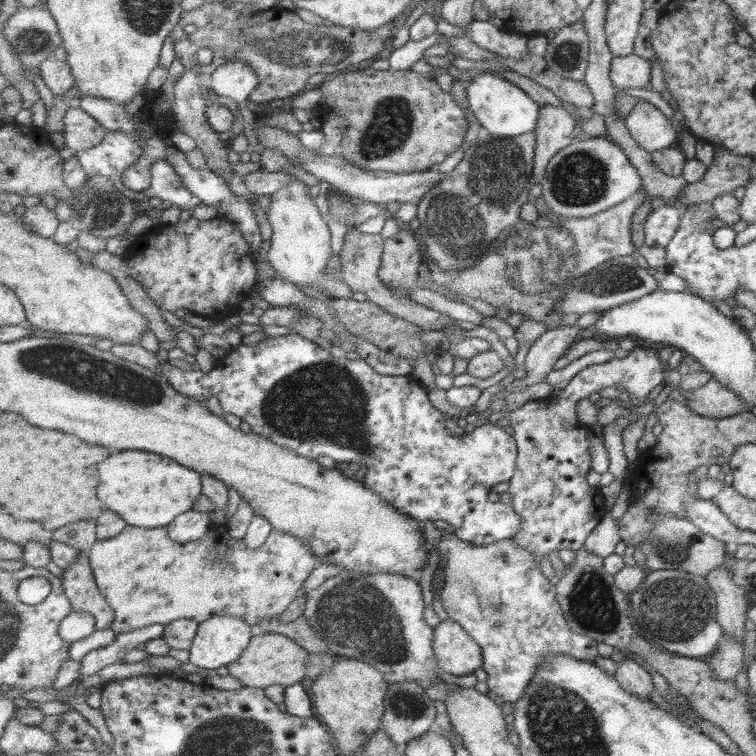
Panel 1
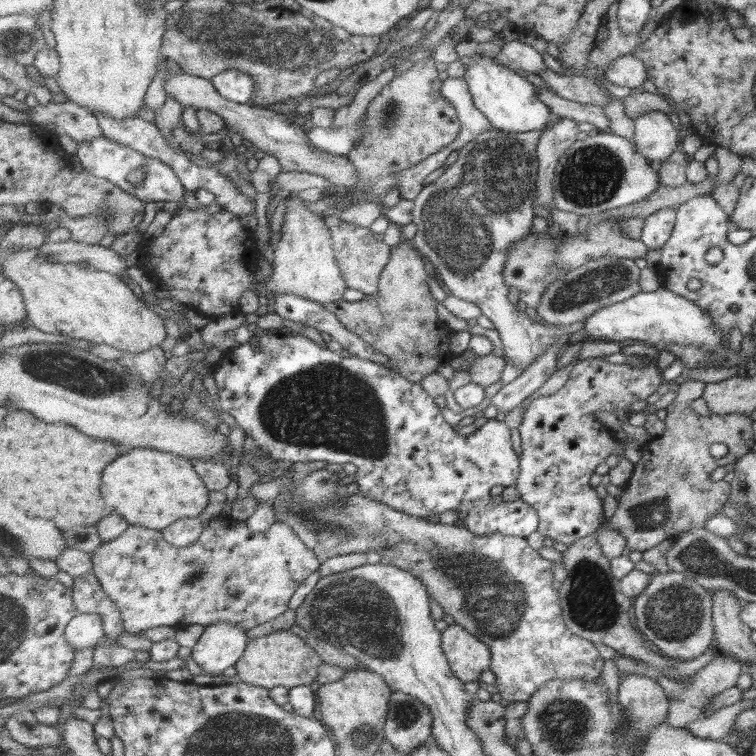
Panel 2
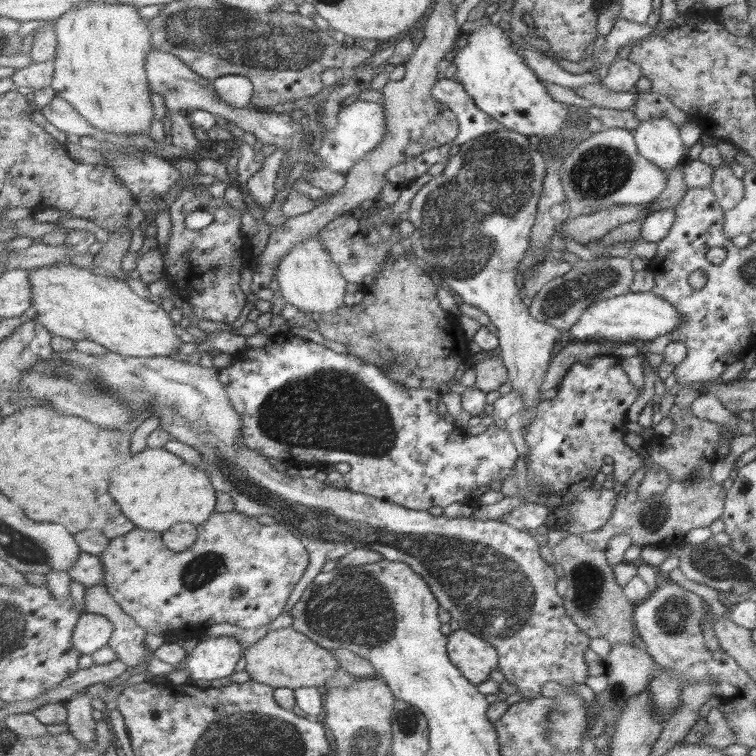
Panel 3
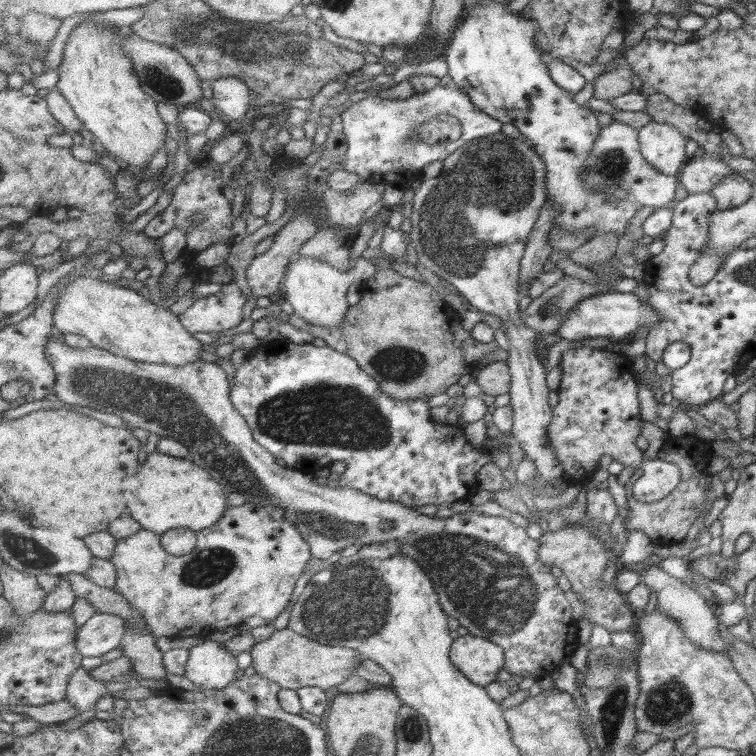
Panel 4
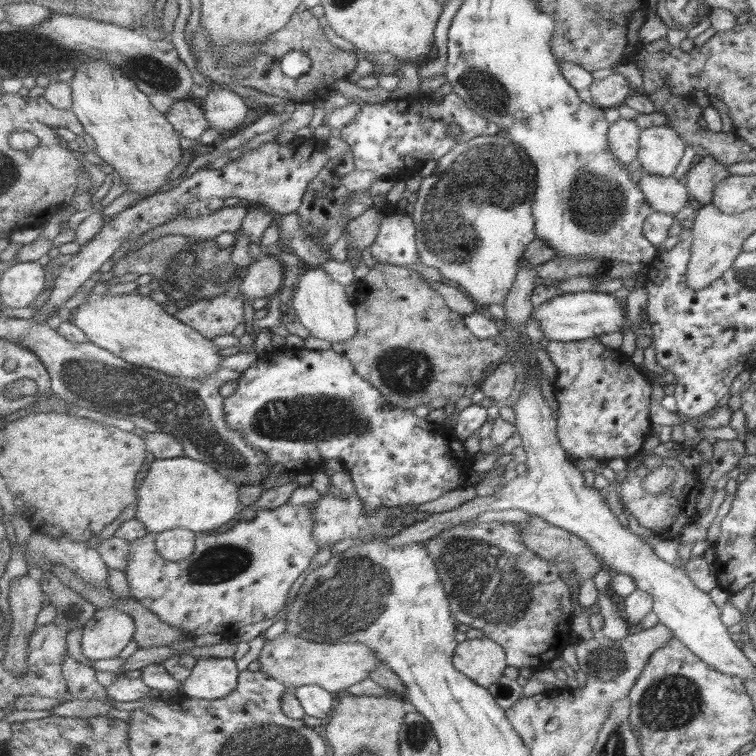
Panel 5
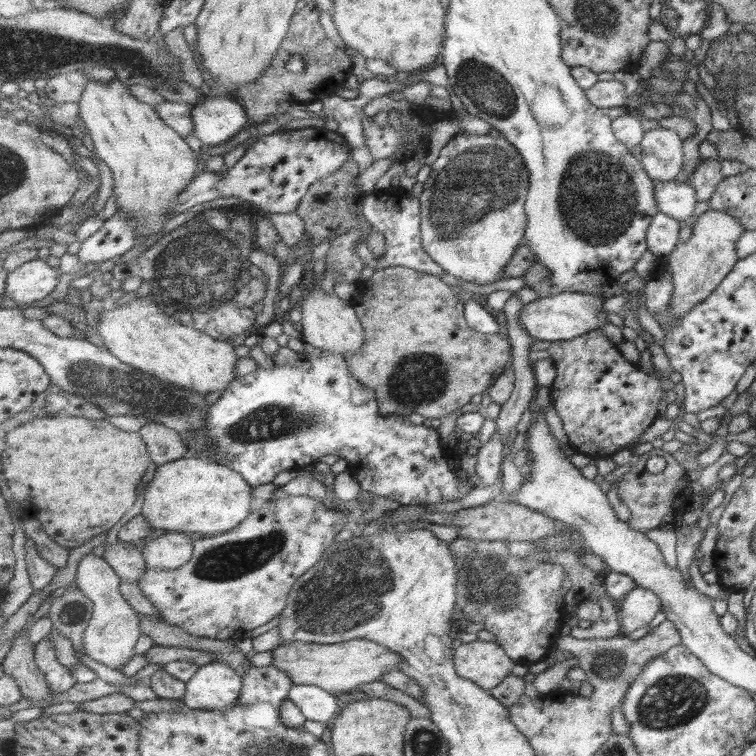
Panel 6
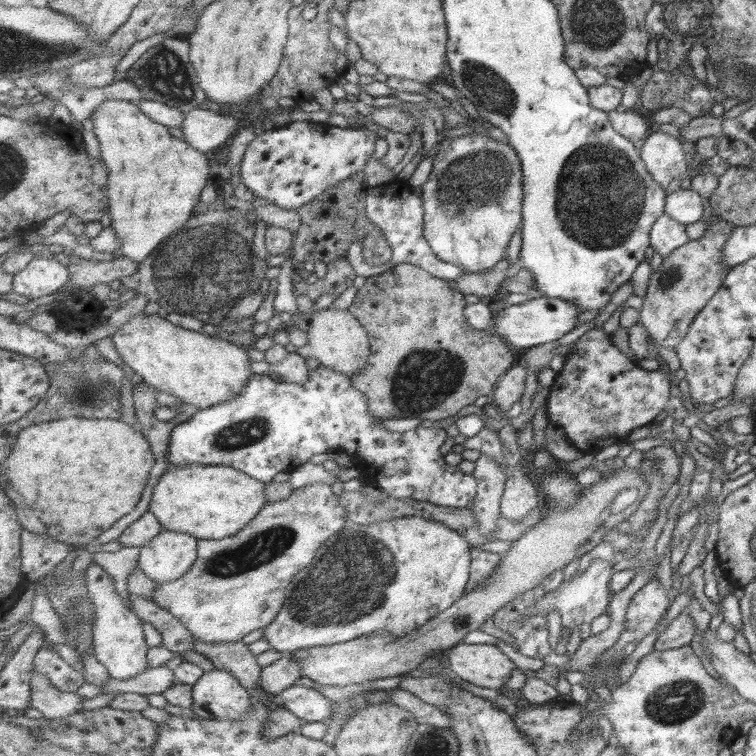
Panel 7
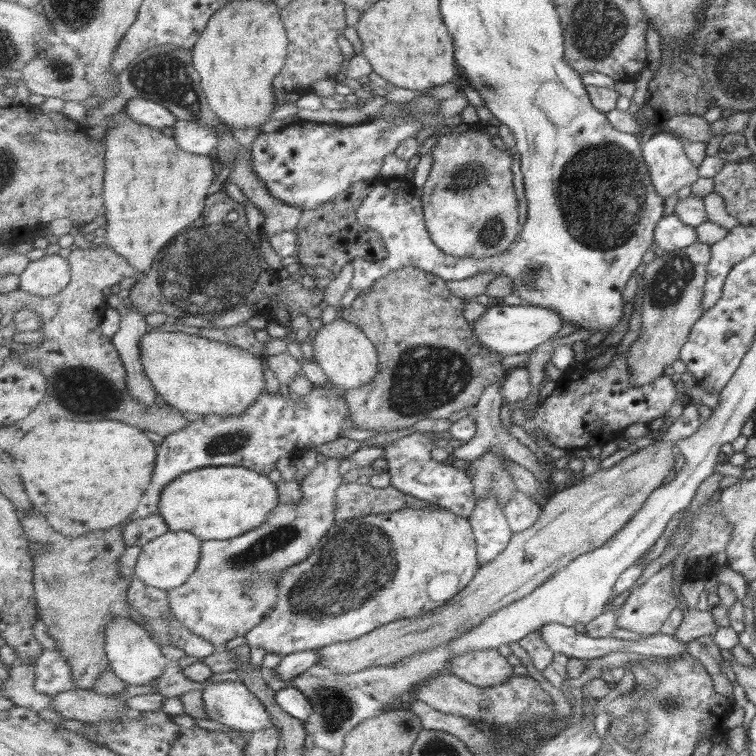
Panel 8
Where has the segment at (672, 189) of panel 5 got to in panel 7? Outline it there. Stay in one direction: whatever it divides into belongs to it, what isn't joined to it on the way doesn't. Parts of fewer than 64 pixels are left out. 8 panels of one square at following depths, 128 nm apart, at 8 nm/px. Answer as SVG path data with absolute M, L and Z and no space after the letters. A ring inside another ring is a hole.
M685 184L664 196L664 213L681 224L691 224L702 219L702 201L703 198Z

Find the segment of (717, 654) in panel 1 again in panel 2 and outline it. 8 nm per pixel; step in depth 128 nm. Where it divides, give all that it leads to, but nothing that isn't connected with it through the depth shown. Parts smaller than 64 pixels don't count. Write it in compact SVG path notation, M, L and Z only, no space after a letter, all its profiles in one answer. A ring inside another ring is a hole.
M717 653L705 666L702 666L690 677L686 684L666 678L656 680L657 684L661 684L661 688L668 698L668 714L664 720L665 724L673 728L685 729L691 722L701 717L703 706L713 696L719 694L725 688L734 686L735 680L739 678L741 672L741 662L735 660L731 655Z

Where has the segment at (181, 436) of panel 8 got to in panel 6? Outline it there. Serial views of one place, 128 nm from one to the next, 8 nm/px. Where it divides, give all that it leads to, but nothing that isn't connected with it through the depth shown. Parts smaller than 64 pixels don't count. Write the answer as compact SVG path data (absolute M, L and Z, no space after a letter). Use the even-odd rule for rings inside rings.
M322 351L318 357L306 356L304 363L301 366L274 365L270 369L259 367L257 371L251 372L251 374L237 377L221 393L220 398L210 407L210 418L208 418L206 426L203 427L203 429L199 429L199 431L195 431L193 437L191 437L191 441L183 439L183 444L185 444L187 452L191 452L191 450L195 448L195 442L197 442L197 440L203 440L205 446L211 450L211 457L207 457L207 459L213 461L213 456L223 456L226 465L236 472L239 472L243 476L243 479L253 487L260 484L272 483L279 472L297 472L304 469L306 466L315 466L323 456L336 455L348 462L348 470L355 474L356 478L359 480L362 491L371 493L371 495L383 497L384 499L397 501L400 505L427 506L449 501L458 501L475 488L475 486L468 481L466 481L466 483L461 482L461 480L457 478L456 469L451 470L449 460L451 460L453 456L459 456L455 451L446 449L446 447L441 444L441 436L438 436L437 430L427 428L427 426L422 424L415 425L411 423L407 417L401 415L383 415L378 410L376 392L372 388L365 386L351 372L350 364L346 361L345 357Z

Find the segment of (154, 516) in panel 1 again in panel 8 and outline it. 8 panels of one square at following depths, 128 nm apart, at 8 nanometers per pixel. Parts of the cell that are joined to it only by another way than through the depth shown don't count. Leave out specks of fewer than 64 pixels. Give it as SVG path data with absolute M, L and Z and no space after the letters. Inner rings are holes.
M206 467L171 481L161 494L159 514L173 532L189 531L202 541L227 540L261 526L281 506L278 483L244 467Z

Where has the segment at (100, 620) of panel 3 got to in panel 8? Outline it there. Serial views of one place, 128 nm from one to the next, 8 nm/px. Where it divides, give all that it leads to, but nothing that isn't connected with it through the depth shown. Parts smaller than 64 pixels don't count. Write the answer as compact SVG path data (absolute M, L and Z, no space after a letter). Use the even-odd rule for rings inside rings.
M115 617L106 626L106 651L115 674L129 685L150 684L163 674L171 662L145 627L127 617Z

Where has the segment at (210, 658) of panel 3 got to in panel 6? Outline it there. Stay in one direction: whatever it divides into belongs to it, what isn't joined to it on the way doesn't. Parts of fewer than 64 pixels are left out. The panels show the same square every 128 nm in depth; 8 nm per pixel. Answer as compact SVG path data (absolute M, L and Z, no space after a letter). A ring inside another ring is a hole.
M213 660L186 683L182 702L193 710L227 712L242 695L242 686L242 676L231 665Z

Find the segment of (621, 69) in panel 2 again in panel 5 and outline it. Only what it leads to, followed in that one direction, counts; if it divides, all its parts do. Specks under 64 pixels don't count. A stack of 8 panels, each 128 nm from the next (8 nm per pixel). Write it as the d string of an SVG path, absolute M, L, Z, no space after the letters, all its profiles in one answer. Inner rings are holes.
M612 73L601 80L593 79L588 90L592 104L607 108L623 105L623 100L633 93L629 83L618 73Z

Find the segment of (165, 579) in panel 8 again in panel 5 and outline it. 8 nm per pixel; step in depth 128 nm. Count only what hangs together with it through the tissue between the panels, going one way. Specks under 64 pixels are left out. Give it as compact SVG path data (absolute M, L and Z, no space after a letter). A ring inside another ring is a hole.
M174 528L155 534L160 555L166 560L187 560L196 549L197 533L188 528Z

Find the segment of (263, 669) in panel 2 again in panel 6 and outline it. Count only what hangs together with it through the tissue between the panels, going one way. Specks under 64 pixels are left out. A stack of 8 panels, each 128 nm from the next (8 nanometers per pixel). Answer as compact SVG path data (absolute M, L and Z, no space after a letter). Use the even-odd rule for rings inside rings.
M353 639L345 643L319 644L305 641L281 642L272 650L273 666L292 677L295 685L315 685L332 692L346 692L381 680L387 672L400 669L402 656L378 642Z

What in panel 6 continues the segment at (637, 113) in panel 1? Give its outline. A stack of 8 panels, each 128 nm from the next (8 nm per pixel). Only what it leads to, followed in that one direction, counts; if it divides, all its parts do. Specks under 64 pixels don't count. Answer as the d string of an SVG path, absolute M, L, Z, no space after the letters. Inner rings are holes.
M663 127L647 130L638 146L642 169L654 182L664 185L682 170L682 140L674 130Z

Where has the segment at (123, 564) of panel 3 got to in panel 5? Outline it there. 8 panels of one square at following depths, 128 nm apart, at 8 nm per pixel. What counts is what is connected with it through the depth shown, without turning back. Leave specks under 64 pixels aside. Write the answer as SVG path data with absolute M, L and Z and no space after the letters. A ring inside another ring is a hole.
M284 504L274 510L256 508L252 520L240 520L224 532L197 533L194 553L182 561L166 560L160 555L154 534L132 542L129 568L125 573L135 599L152 610L163 622L181 628L193 638L203 634L235 632L247 624L255 624L277 616L289 598L293 582L309 568L313 556L319 552L314 537L313 507L311 504L291 506Z

